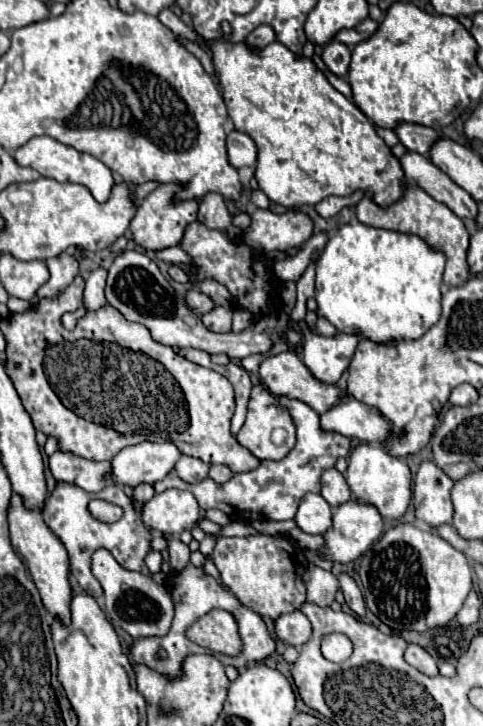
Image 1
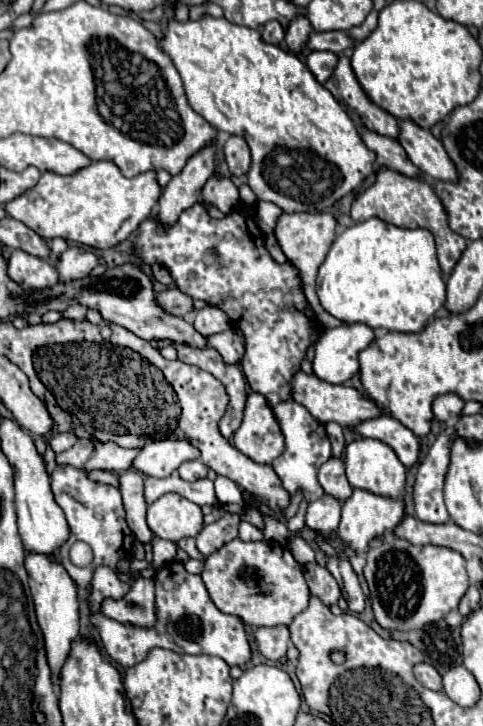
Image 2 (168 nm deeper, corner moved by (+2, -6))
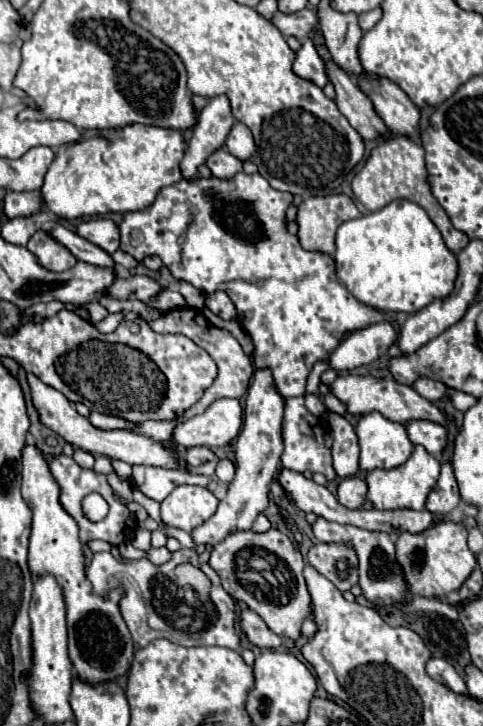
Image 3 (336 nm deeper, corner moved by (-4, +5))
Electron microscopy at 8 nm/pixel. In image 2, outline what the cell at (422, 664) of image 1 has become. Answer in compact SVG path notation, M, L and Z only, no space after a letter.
M432 664L414 666L414 676L422 686L426 686L430 690L442 690L442 676L438 674L438 670Z

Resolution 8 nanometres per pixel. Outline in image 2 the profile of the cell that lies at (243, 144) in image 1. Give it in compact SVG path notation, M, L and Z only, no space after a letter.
M230 136L222 146L232 176L242 176L250 168L250 148L242 136Z

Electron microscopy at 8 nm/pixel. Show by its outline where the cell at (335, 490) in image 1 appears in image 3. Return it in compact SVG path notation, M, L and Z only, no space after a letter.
M330 413L328 423L332 427L332 465L334 471L340 479L354 477L360 467L358 467L358 441L352 425L336 413Z

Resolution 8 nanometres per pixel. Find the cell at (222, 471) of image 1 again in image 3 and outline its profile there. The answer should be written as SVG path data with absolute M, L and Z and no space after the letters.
M220 459L218 467L216 467L216 477L220 483L228 485L234 479L234 465L228 459Z

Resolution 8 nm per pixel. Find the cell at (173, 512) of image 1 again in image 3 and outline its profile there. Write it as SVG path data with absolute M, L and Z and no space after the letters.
M178 485L162 503L162 521L170 527L192 531L208 521L218 507L218 499L206 489L196 485Z

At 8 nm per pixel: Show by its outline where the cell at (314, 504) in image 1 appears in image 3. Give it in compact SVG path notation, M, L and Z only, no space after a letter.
M348 477L342 479L336 489L336 499L346 509L358 509L364 505L364 479Z

